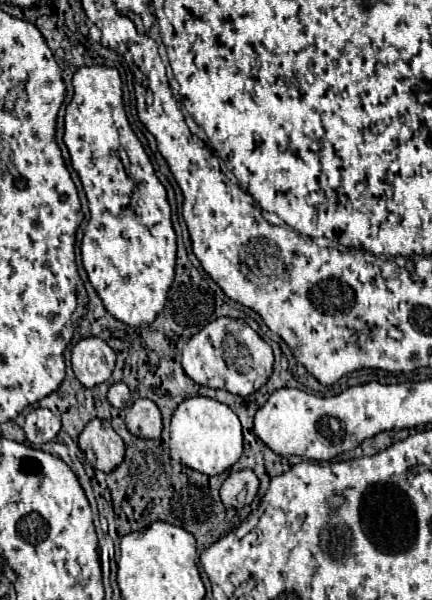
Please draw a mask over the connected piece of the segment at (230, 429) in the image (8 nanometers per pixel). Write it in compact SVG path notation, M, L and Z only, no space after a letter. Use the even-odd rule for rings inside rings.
M196 396L188 398L178 404L172 424L170 424L170 448L176 450L180 462L192 470L198 470L206 476L222 474L224 470L232 468L238 458L242 456L244 442L242 442L242 426L236 412L212 398Z

